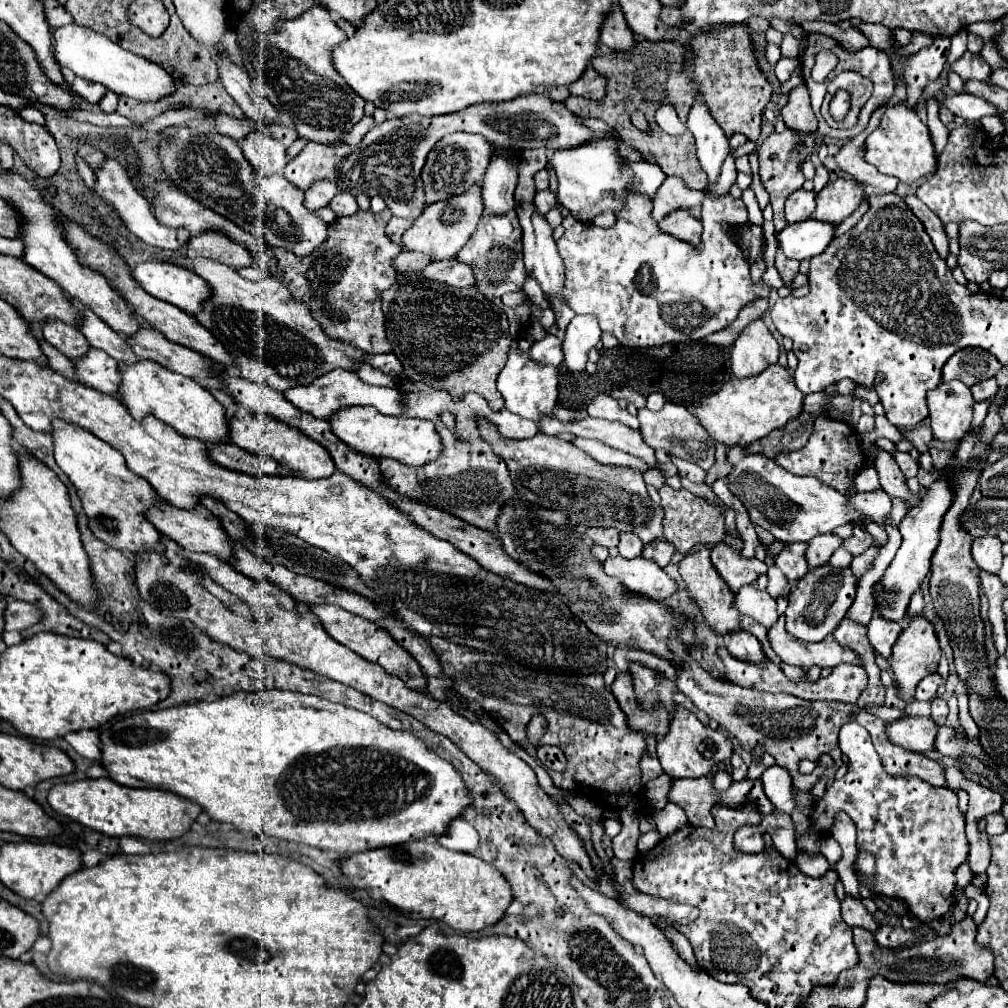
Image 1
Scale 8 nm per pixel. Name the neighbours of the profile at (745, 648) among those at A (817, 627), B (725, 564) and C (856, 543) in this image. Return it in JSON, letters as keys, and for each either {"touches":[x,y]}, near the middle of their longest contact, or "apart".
{"A":"apart","B":"apart","C":"apart"}

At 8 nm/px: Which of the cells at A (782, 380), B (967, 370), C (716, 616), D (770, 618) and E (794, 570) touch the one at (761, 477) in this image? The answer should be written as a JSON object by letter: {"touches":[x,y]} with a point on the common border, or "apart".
{"A":{"touches":[735,444]},"B":"apart","C":"apart","D":"apart","E":{"touches":[796,541]}}

